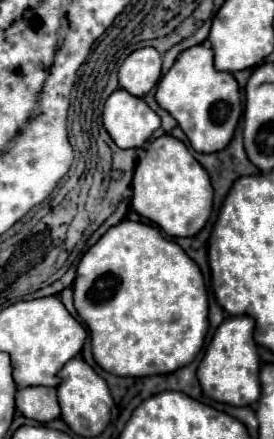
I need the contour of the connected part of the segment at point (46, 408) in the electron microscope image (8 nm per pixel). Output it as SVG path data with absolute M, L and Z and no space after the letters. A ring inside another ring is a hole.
M21 387L17 389L17 409L33 421L47 423L59 417L57 391L49 387Z

